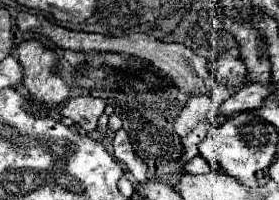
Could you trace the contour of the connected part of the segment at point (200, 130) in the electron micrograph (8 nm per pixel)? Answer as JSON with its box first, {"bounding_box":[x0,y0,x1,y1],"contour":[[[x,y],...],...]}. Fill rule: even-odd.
{"bounding_box":[174,84,234,162],"contour":[[[216,84],[214,92],[206,94],[206,98],[190,98],[186,102],[184,110],[174,122],[174,128],[184,148],[184,156],[180,158],[182,162],[188,162],[194,156],[198,156],[198,144],[202,142],[204,134],[208,134],[210,130],[210,122],[206,122],[206,114],[216,106],[220,106],[226,98],[230,98],[230,94],[234,94],[234,88]]]}

